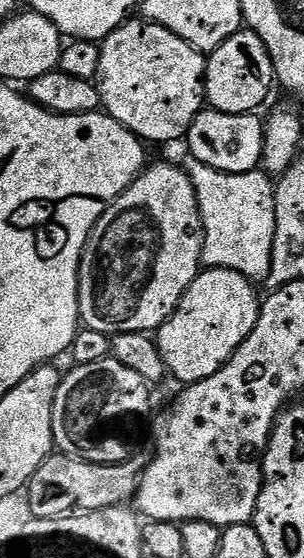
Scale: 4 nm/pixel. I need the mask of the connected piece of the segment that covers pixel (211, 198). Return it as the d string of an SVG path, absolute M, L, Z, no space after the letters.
M193 159L187 162L184 168L196 187L204 227L203 266L236 271L255 283L265 282L270 275L272 243L276 239L275 182L262 171L221 173Z

